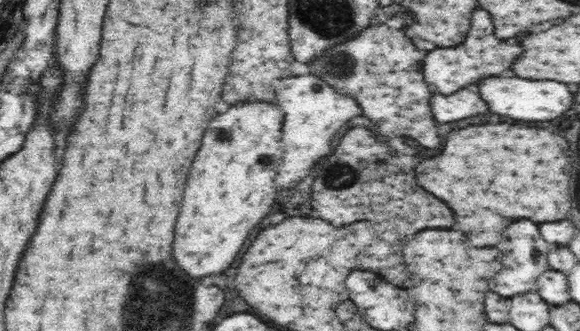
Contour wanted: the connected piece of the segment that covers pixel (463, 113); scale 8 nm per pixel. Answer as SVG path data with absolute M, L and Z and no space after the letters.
M466 89L454 93L454 95L448 95L448 97L432 95L430 105L432 105L432 113L434 113L436 121L440 121L440 123L460 121L460 119L482 115L488 111L488 107L480 99L480 95L466 91Z

